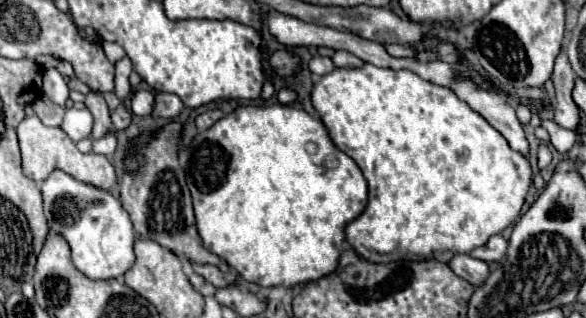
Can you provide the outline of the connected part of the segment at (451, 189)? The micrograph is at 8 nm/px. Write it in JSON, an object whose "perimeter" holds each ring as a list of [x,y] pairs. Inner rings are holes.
{"perimeter":[[[365,64],[361,68],[335,68],[327,76],[319,78],[313,86],[311,102],[315,110],[319,112],[323,124],[329,128],[329,134],[335,146],[357,162],[357,166],[361,168],[361,172],[365,174],[369,182],[369,204],[365,212],[345,228],[345,240],[363,260],[383,264],[383,262],[395,262],[395,260],[409,260],[417,256],[417,258],[435,258],[439,262],[449,262],[455,254],[469,254],[471,250],[483,246],[491,236],[503,232],[507,226],[511,226],[519,218],[525,196],[531,186],[533,172],[531,172],[529,160],[523,154],[511,150],[507,140],[481,114],[477,114],[463,100],[459,100],[453,90],[435,86],[419,78],[411,70],[391,70],[391,68],[379,68],[373,64]]]}

